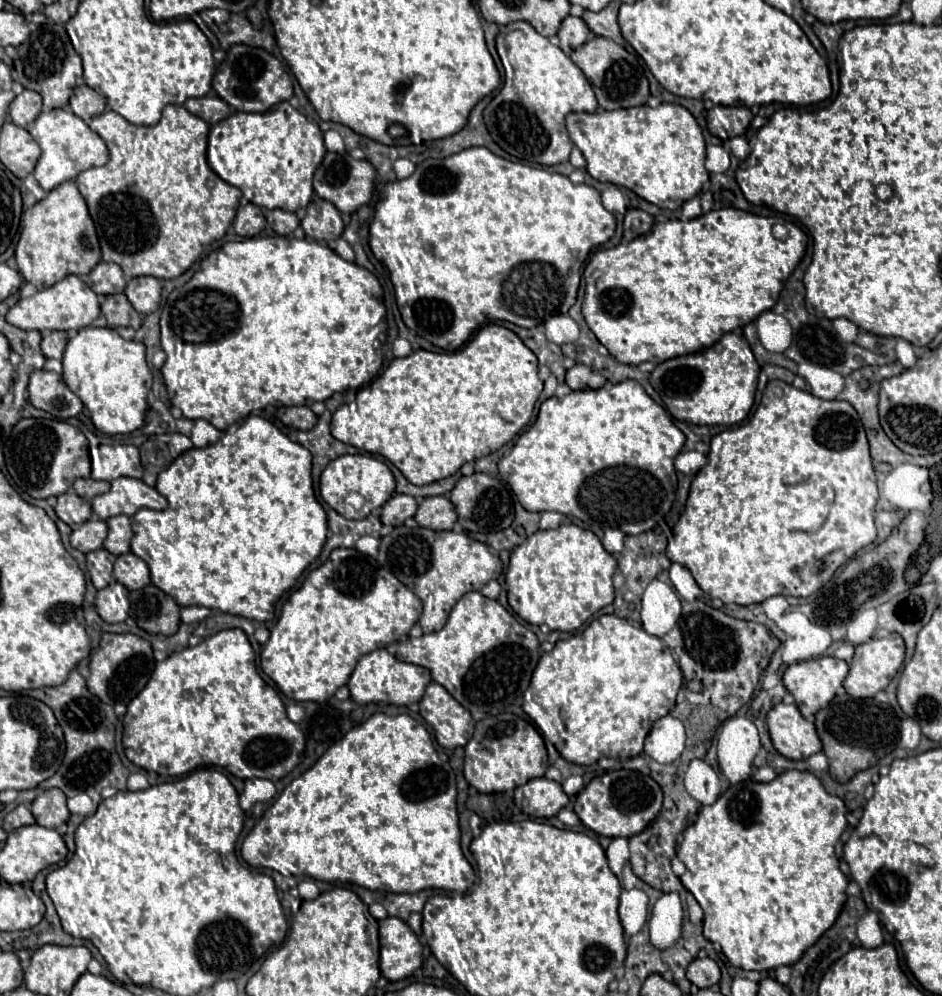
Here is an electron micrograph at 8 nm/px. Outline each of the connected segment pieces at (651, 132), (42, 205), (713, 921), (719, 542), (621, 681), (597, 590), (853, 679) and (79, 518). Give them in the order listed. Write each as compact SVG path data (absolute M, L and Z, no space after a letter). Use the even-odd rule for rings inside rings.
M660 104L656 108L650 106L636 106L628 110L606 111L599 108L599 112L570 112L566 116L566 132L570 134L572 142L582 150L588 172L592 178L600 182L612 182L616 186L624 186L636 192L640 198L668 210L680 208L686 200L698 196L702 184L708 182L708 172L704 168L706 158L706 142L696 118L678 104Z
M68 180L48 192L48 196L36 202L22 214L22 234L16 246L16 262L26 282L32 282L38 290L50 288L68 274L86 276L102 260L98 234L88 214L88 206L78 186Z
M798 770L782 772L776 780L766 782L766 784L752 782L752 780L740 782L736 786L730 786L714 804L700 808L696 822L692 822L684 830L684 840L678 848L678 858L686 866L686 872L682 874L680 880L682 880L684 888L698 900L698 904L704 910L704 936L710 942L720 944L724 956L730 960L732 966L738 966L744 970L774 970L778 966L792 966L834 924L834 920L838 918L838 914L846 902L846 886L848 886L848 878L840 870L840 860L836 858L836 842L840 840L846 826L848 826L848 822L846 822L844 802L838 796L830 796L814 774L798 772Z
M770 380L764 388L762 402L756 408L756 414L744 424L724 430L712 438L708 464L692 480L685 509L676 522L676 526L672 528L672 535L668 539L666 554L672 562L678 562L692 572L702 592L706 592L710 598L720 598L724 604L742 604L742 606L760 604L766 598L776 596L776 594L798 596L798 598L810 596L816 590L820 590L832 578L832 574L840 566L844 566L858 550L862 550L864 546L876 540L876 526L874 526L876 500L878 500L878 488L876 488L874 466L870 460L870 448L868 448L864 426L854 406L844 400L822 400L782 380Z
M600 616L600 618L592 620L592 622L584 628L584 632L574 634L574 636L570 636L570 638L566 638L566 640L558 640L556 646L552 648L552 652L542 654L542 658L540 658L540 662L538 662L534 674L532 674L532 682L530 682L528 690L526 690L522 696L522 708L524 712L534 720L534 724L538 726L538 730L542 732L542 736L548 738L568 762L588 766L588 764L598 762L598 760L604 758L604 756L606 756L606 758L632 758L632 756L638 756L638 754L642 752L644 738L646 738L646 734L650 732L652 724L654 724L656 720L660 720L662 716L666 716L666 714L672 712L680 688L682 688L682 670L678 668L678 664L676 664L676 660L674 660L670 648L666 648L664 640L660 640L660 638L650 636L648 632L644 632L638 622L633 623L628 620L622 620L622 618L618 618L618 616Z
M562 524L556 530L538 530L510 554L510 564L506 572L508 604L520 618L530 624L546 624L550 630L572 632L580 628L600 608L614 602L612 576L616 566L616 558L604 550L602 542L590 530L584 530L576 524Z
M890 634L888 638L874 638L856 646L854 660L850 662L850 672L844 680L844 688L854 698L872 698L876 692L884 690L890 680L896 676L904 662L904 640L900 634Z
M74 490L58 496L58 504L56 504L56 514L60 520L64 520L68 526L74 524L84 524L90 516L92 516L92 506L90 502L82 500Z

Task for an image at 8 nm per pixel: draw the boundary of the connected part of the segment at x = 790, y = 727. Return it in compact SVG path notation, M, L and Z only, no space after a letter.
M776 704L766 716L774 748L790 760L806 760L822 750L822 742L812 722L808 722L796 704Z

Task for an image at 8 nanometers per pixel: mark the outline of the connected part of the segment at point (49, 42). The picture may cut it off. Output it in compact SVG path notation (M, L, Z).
M44 24L38 26L30 38L18 46L18 62L22 70L14 70L14 78L28 90L42 96L44 108L64 108L68 98L82 78L82 60L72 48L72 42L64 30L64 24Z

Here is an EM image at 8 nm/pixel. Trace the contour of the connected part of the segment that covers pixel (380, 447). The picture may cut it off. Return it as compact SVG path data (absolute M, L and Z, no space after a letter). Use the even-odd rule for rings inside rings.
M486 324L458 352L416 350L410 356L394 358L372 384L357 392L353 402L334 412L332 436L370 454L382 454L412 484L424 486L456 474L464 462L488 456L510 442L530 422L540 392L542 380L538 378L536 354L512 330Z

